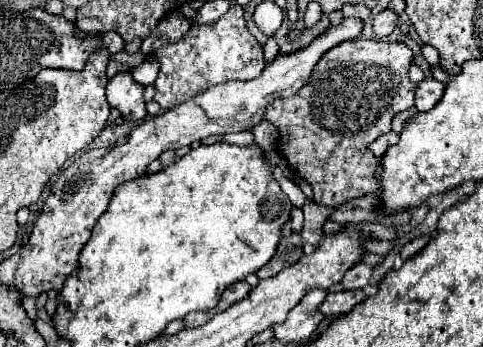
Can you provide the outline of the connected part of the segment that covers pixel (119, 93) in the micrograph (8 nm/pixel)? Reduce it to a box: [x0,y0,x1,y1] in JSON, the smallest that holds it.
[107,72,147,122]

